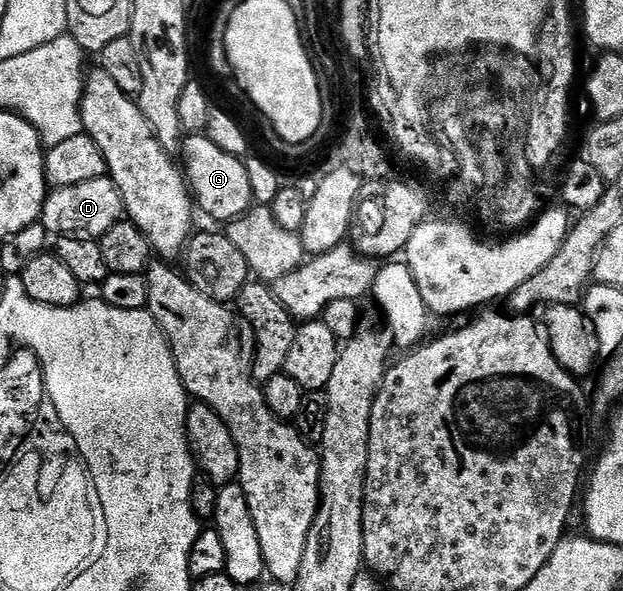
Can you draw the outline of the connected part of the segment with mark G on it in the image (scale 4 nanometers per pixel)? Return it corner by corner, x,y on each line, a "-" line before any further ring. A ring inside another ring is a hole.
191,132
182,139
183,162
181,169
193,195
193,202
215,222
226,224
239,218
253,205
253,188
249,188
247,163
242,157
225,152
213,144
206,133

